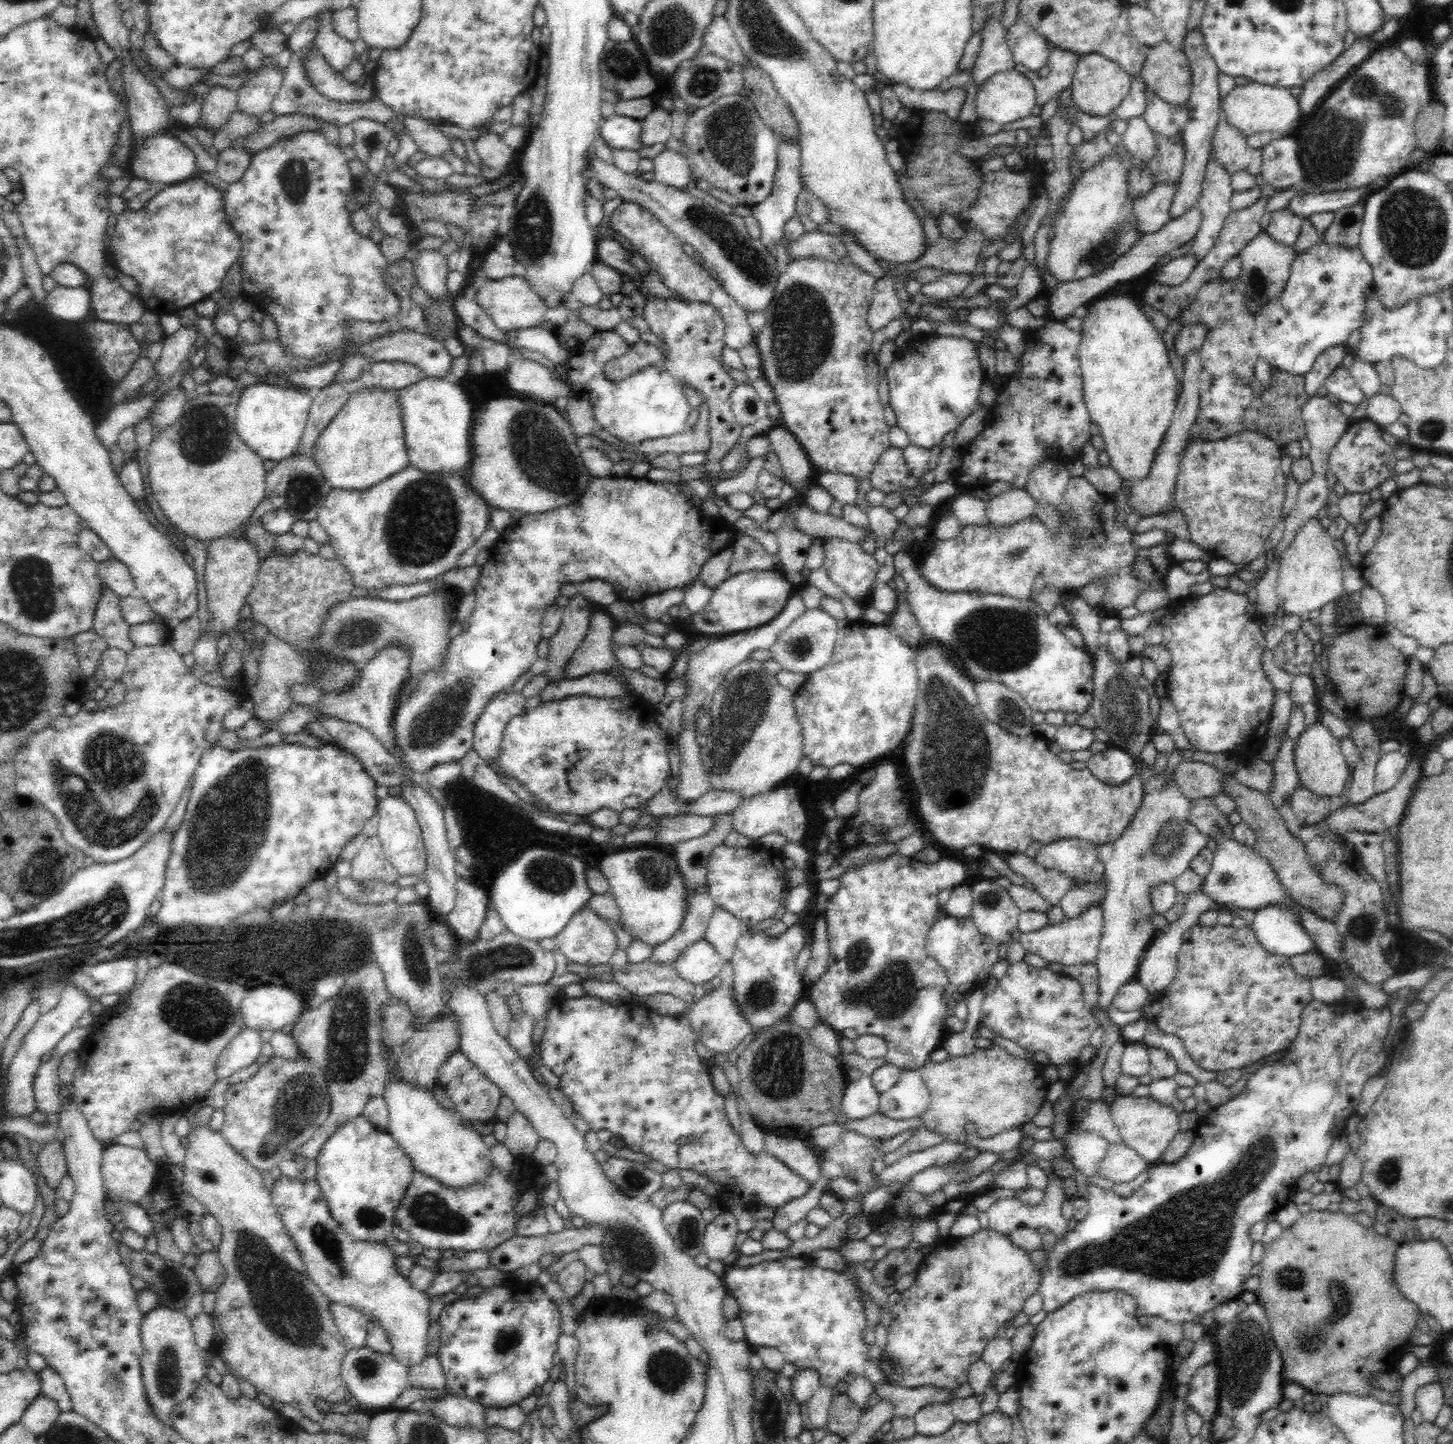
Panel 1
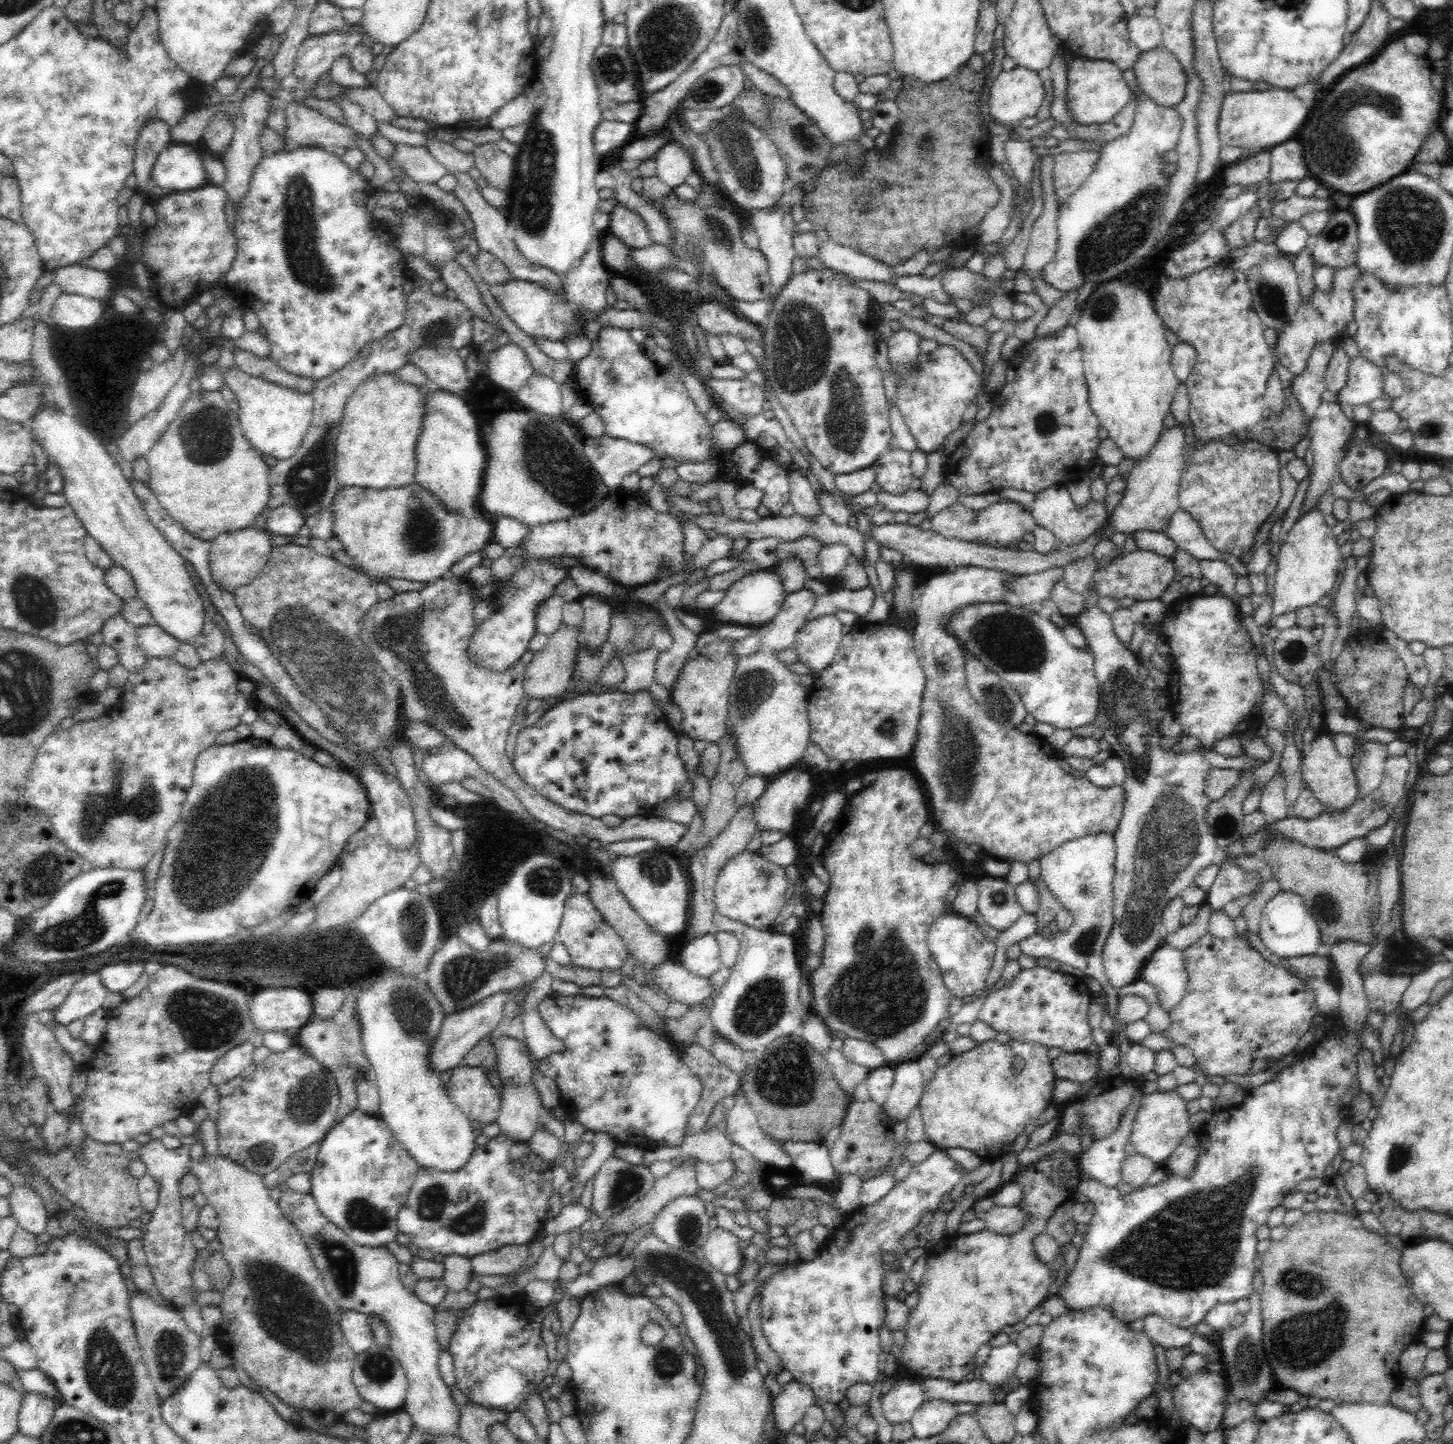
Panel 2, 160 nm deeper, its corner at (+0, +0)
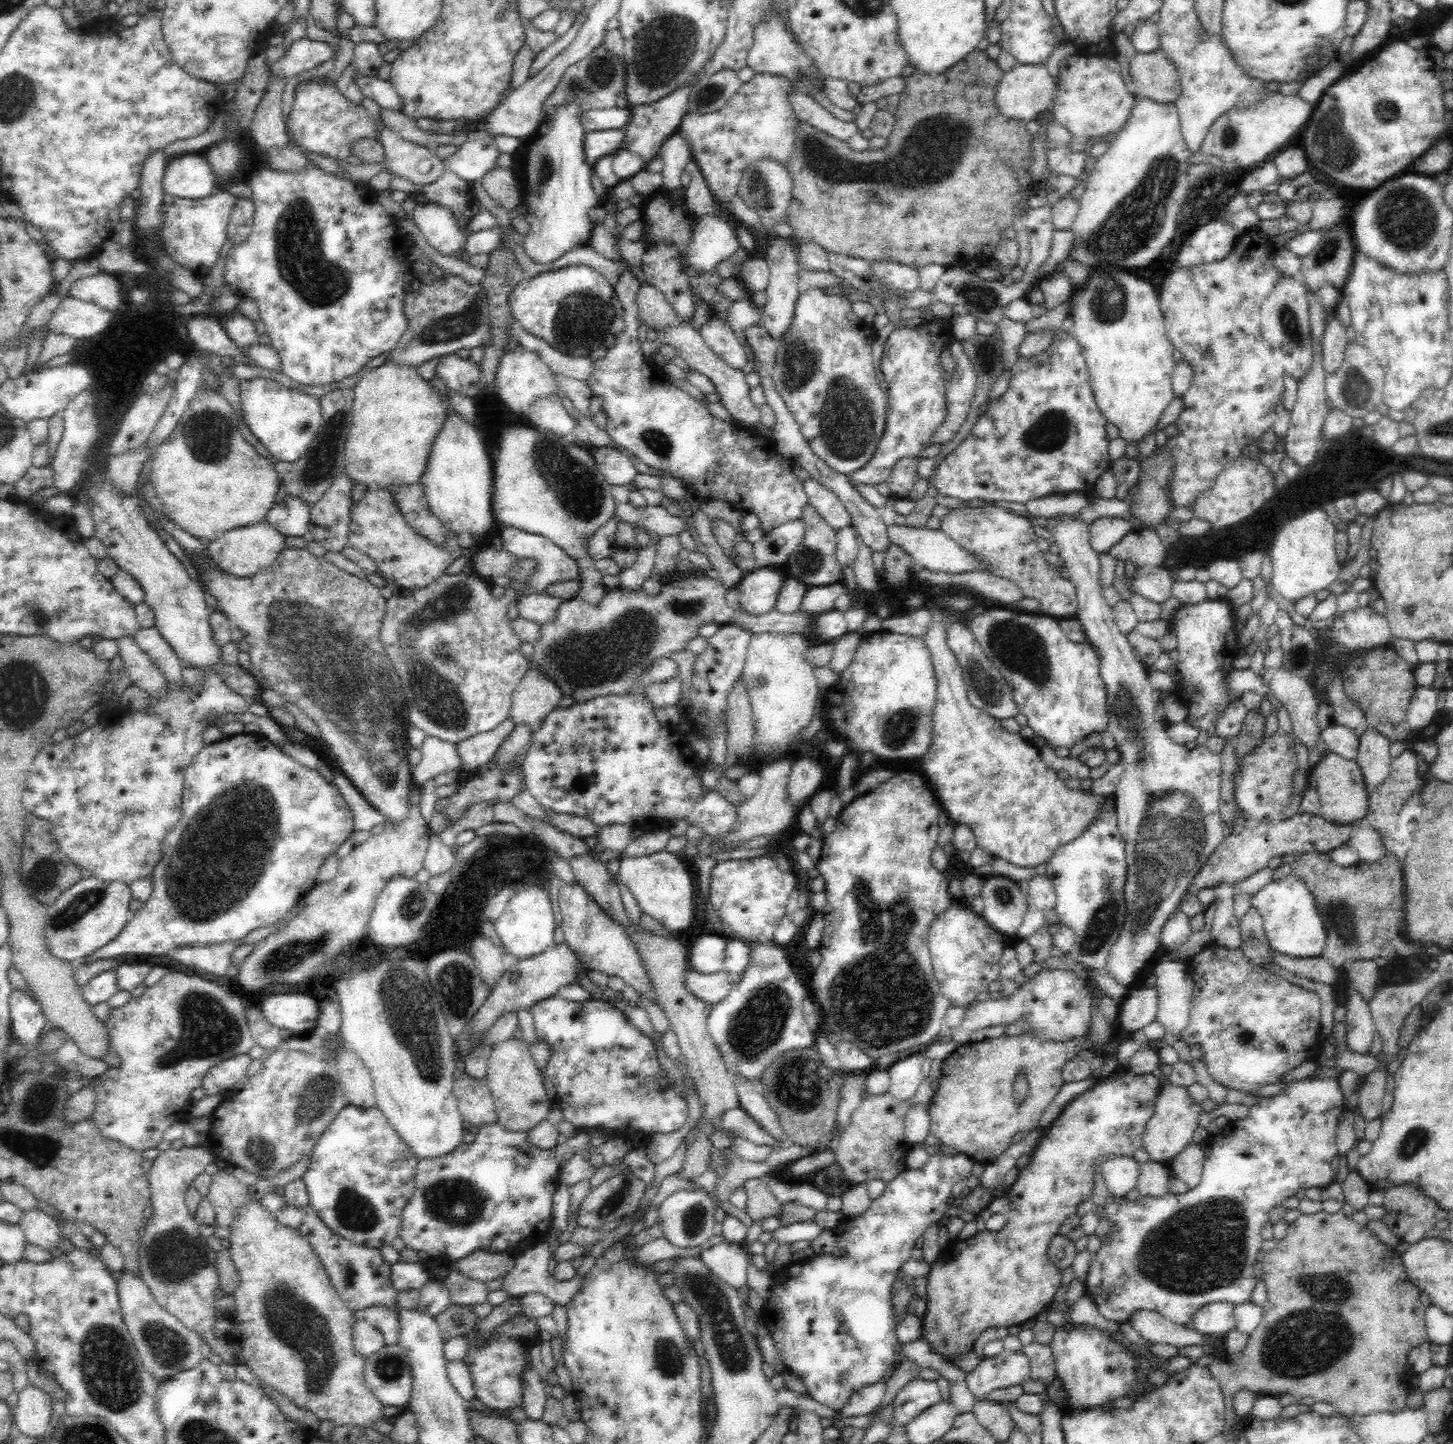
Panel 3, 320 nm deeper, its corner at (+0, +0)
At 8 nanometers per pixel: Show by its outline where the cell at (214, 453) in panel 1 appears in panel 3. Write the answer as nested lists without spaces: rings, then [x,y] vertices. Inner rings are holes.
[[[200,387],[172,434],[152,454],[150,481],[166,516],[192,536],[207,542],[228,530],[264,521],[281,485],[273,461],[262,457],[246,441],[236,420],[232,405],[218,391]]]

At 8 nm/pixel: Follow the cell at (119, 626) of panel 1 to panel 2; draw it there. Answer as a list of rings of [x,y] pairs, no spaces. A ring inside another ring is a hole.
[[[116,614],[106,620],[102,628],[103,644],[116,650],[119,664],[128,673],[141,672],[147,664],[147,656],[137,642],[136,627]]]

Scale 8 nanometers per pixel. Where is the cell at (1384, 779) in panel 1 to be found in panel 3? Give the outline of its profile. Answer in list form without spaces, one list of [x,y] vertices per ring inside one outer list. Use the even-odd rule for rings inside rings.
[[[1407,748],[1398,757],[1393,758],[1390,775],[1384,779],[1382,784],[1372,790],[1364,818],[1364,824],[1379,832],[1385,852],[1398,856],[1400,868],[1404,868],[1404,858],[1412,846],[1412,836],[1419,824],[1416,820],[1422,816],[1419,795],[1424,782],[1418,776],[1419,761],[1416,756],[1417,754],[1412,749]]]

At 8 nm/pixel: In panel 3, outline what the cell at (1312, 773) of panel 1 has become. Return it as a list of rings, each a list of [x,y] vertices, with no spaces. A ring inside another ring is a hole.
[[[1330,751],[1325,757],[1322,756],[1322,760],[1316,766],[1312,767],[1308,772],[1308,778],[1320,795],[1320,815],[1328,822],[1364,824],[1372,790],[1364,783],[1363,773],[1356,760],[1347,760]]]

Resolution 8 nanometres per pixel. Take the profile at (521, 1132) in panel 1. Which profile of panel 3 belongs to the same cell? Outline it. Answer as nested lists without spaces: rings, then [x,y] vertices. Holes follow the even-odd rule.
[[[509,1041],[493,1047],[485,1079],[496,1104],[499,1126],[511,1132],[528,1132],[547,1118],[552,1108],[551,1094],[544,1089],[541,1071],[526,1044]]]

